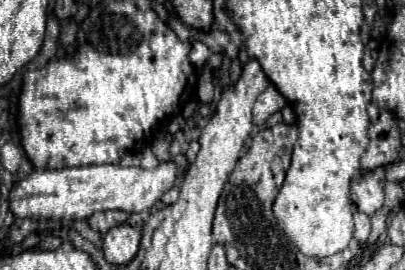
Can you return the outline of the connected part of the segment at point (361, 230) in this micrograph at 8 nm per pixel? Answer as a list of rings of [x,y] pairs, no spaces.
[[[356,215],[354,217],[354,223],[356,223],[356,231],[354,231],[354,239],[358,243],[364,243],[370,235],[370,219],[364,217],[364,215]]]

